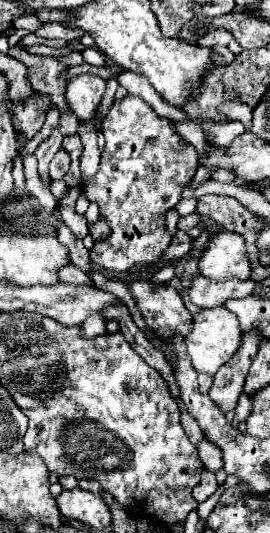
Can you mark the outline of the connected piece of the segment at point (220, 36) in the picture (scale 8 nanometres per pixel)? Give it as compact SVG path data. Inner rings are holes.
M213 30L213 32L209 32L209 34L205 34L199 42L197 42L199 46L203 46L203 48L211 48L211 46L217 46L217 44L221 44L221 46L227 46L233 54L241 54L243 52L243 48L239 46L239 42L233 38L233 34L229 34L227 30Z

